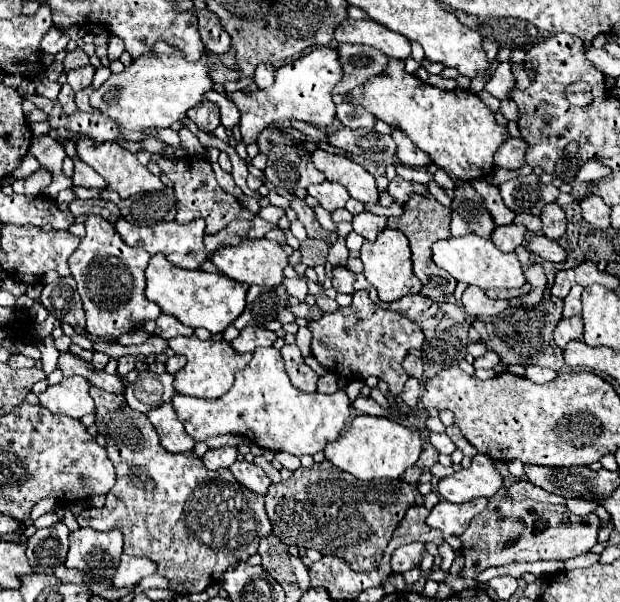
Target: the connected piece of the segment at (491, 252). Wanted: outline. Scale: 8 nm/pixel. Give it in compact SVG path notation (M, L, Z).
M463 235L435 241L431 247L433 263L439 269L445 269L455 281L463 281L467 285L487 289L515 289L525 283L521 265L515 253L501 253L491 241L481 239L479 235Z

